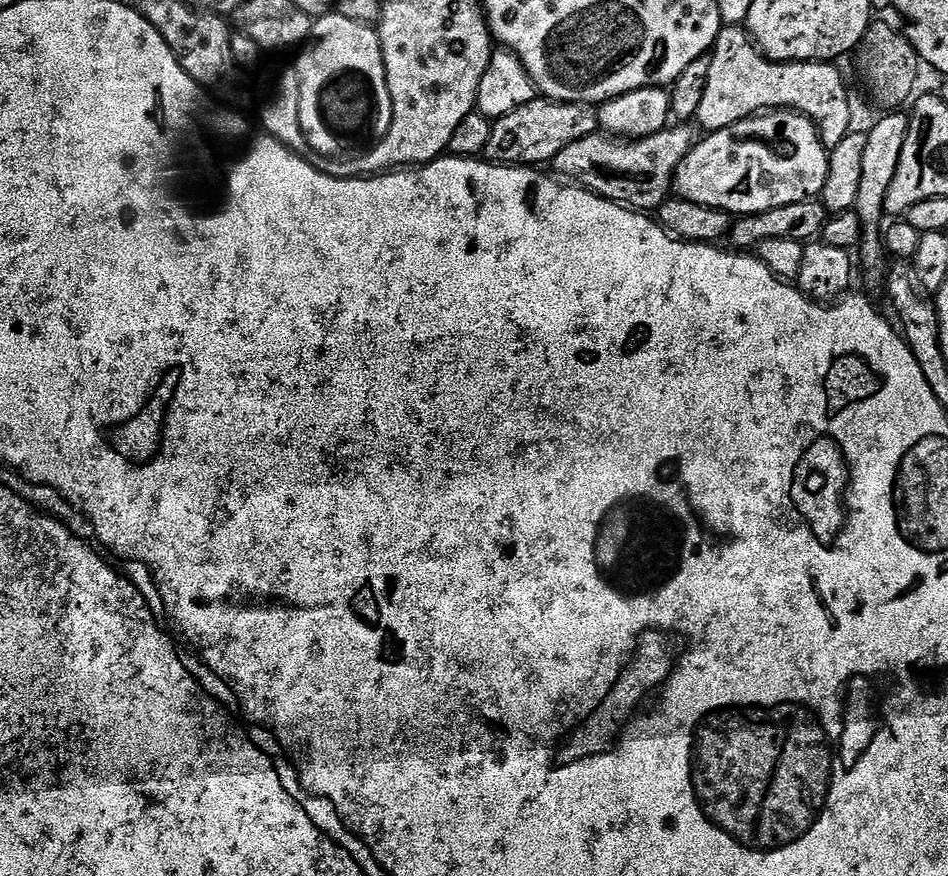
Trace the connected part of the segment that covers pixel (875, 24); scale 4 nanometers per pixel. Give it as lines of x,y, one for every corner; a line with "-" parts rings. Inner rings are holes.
886,20
872,21
860,40
856,58
860,76
873,100
884,108
882,110
896,110
906,105
916,82
920,59
911,42
895,25

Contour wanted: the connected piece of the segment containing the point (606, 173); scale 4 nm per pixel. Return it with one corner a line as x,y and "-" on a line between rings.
669,126
641,140
607,134
578,138
578,142
570,142
566,150
554,157
550,168
557,177
605,196
616,204
623,204
633,210
656,210
669,199
678,166
692,149
694,135
688,128
691,127

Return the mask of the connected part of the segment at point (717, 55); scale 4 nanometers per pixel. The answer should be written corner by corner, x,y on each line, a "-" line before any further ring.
721,27
718,38
716,39
716,45
712,48
711,53
712,61
710,62
710,79
706,81
706,94
702,98
702,106
698,106
698,114
695,118
697,125
701,124
704,127
705,133
717,132
722,130
726,126
734,126
738,122
742,122
746,118
751,116
759,116
769,110
791,110
793,112
800,112
804,116
809,116
812,119
813,124
816,125
817,130
820,131
820,140
824,143
825,148
831,149
834,146
838,146
838,142
842,142
842,138
846,138
848,132
853,131
854,124
852,124
852,100
848,97
848,88
844,85
844,76
836,69
835,63
827,60
789,60
787,62
783,60
769,60
759,48
756,47
755,40
748,35
747,31
743,27

